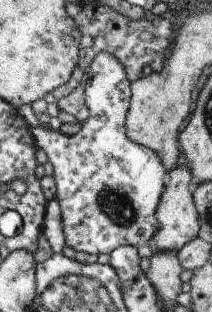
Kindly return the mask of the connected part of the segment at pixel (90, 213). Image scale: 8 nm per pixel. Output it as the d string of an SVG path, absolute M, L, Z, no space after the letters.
M102 50L90 61L86 75L83 97L88 117L77 133L66 135L39 126L28 128L34 144L45 152L52 167L65 247L109 255L119 246L149 243L158 228L155 208L167 172L156 153L125 135L130 82L117 57Z

